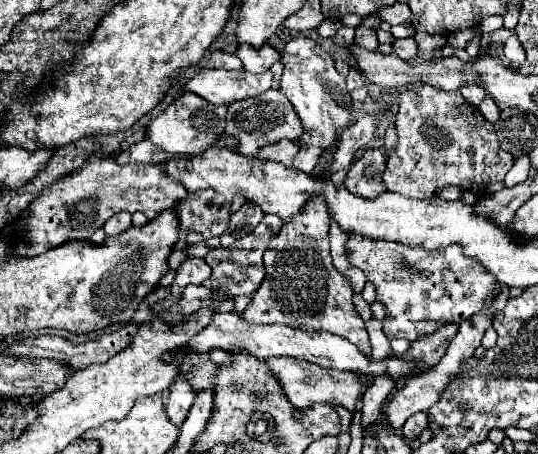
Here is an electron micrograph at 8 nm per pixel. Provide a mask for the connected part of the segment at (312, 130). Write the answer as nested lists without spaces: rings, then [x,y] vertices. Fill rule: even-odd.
[[[294,38],[286,44],[282,52],[282,62],[284,62],[284,74],[280,78],[282,92],[294,106],[304,134],[298,138],[300,150],[294,158],[294,168],[310,174],[318,163],[320,154],[330,146],[338,132],[342,128],[348,128],[352,124],[352,96],[346,90],[346,80],[336,72],[334,60],[330,58],[328,52],[320,48],[310,38]]]

